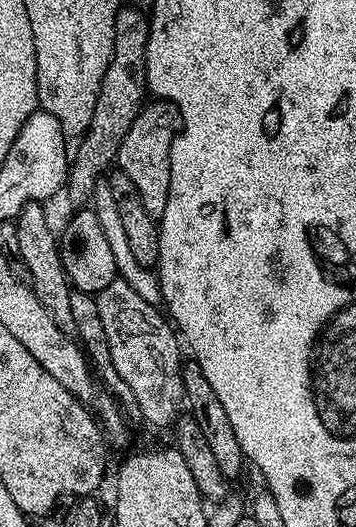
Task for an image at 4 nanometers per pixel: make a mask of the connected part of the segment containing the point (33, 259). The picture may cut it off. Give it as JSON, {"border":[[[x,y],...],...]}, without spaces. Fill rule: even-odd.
{"border":[[[35,202],[25,204],[22,211],[17,213],[20,256],[24,258],[24,264],[28,266],[30,275],[28,283],[36,294],[36,298],[40,298],[40,306],[44,306],[44,310],[48,310],[48,314],[52,314],[52,322],[56,322],[56,326],[60,326],[62,332],[73,333],[72,298],[70,297],[72,285],[66,276],[62,259],[58,253],[59,237],[50,229],[50,220],[42,208],[45,207],[41,203]]]}

